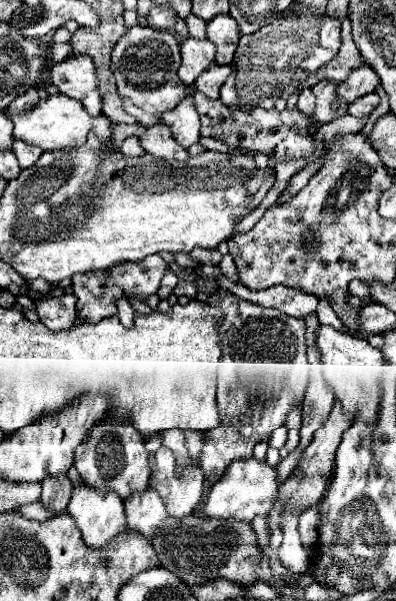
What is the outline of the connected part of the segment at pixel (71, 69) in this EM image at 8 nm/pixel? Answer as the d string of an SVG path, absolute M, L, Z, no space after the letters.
M74 54L50 68L52 84L66 96L82 102L90 116L100 116L102 94L96 82L96 68L90 56Z

